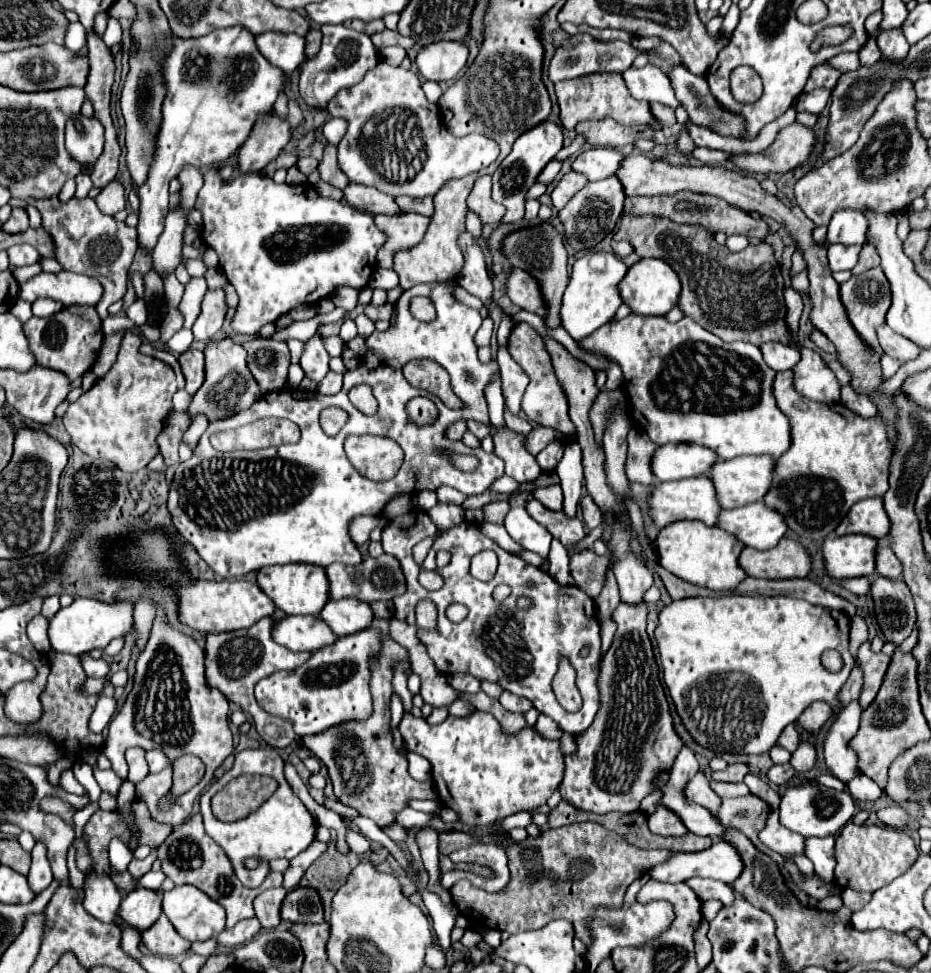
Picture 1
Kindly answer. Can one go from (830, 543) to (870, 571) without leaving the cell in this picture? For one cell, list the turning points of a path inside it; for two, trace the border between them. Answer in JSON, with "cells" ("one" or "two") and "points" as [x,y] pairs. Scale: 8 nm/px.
{"cells":"one","points":[[848,568]]}

